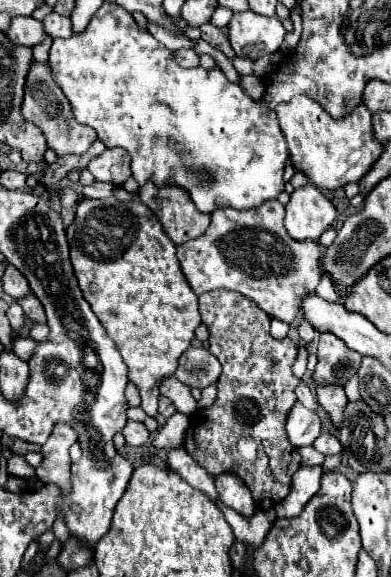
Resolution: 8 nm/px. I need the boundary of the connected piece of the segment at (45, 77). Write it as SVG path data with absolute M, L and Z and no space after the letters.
M33 61L31 71L27 75L27 85L25 85L25 101L21 107L21 113L25 119L29 119L31 123L35 123L43 135L47 137L49 147L59 155L83 155L89 145L97 139L97 133L93 133L93 129L79 125L73 117L71 105L69 101L65 101L65 95L61 93L61 89L55 85L53 77L51 77L51 69L49 65L41 65L37 61Z

